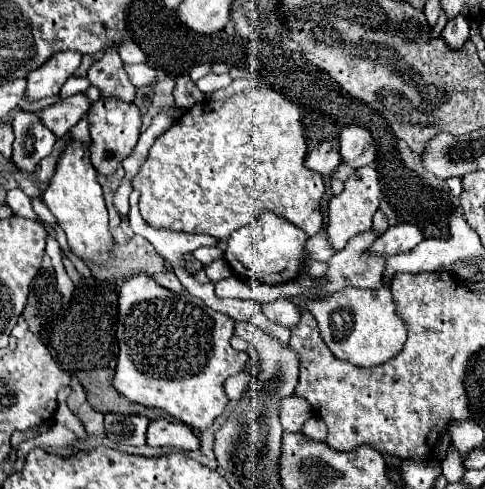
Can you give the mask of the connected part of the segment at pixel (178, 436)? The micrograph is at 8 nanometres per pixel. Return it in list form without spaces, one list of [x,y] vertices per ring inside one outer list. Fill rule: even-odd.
[[[153,420],[147,428],[149,446],[175,446],[183,450],[197,450],[199,440],[185,424],[175,424],[169,420]]]

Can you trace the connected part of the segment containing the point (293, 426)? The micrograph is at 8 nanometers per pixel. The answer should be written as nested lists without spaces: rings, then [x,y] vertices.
[[[287,398],[283,400],[283,414],[281,414],[281,424],[287,432],[301,432],[303,424],[311,416],[311,406],[303,402],[301,398]]]

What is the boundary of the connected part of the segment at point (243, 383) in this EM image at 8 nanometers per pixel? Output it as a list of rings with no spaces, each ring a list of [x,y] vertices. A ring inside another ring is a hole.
[[[253,370],[249,372],[239,372],[235,376],[229,376],[225,382],[223,382],[223,390],[227,394],[229,400],[239,400],[243,396],[243,390],[247,390],[247,382],[251,380],[253,376]]]

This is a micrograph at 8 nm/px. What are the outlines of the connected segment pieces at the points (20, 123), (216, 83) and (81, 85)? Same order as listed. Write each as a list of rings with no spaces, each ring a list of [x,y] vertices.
[[[19,110],[13,116],[13,126],[15,126],[15,142],[11,162],[19,170],[33,172],[39,160],[51,154],[57,138],[55,134],[51,134],[51,130],[39,126],[39,120],[33,116],[33,112]]]
[[[209,72],[207,76],[203,76],[196,82],[196,86],[203,94],[207,94],[207,92],[213,92],[213,90],[225,88],[229,82],[231,82],[229,74],[213,74],[213,72]]]
[[[71,76],[65,84],[63,84],[63,88],[61,88],[61,98],[67,98],[67,96],[73,96],[73,94],[77,94],[77,92],[83,92],[83,90],[87,90],[89,88],[89,80],[87,78],[81,78],[81,76]]]

